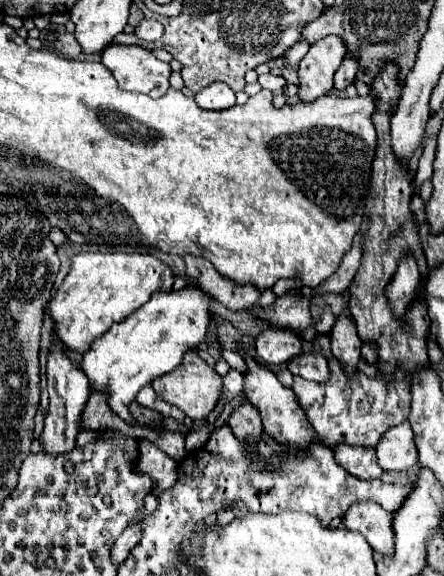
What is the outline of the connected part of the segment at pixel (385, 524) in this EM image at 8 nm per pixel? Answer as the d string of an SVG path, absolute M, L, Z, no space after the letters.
M357 502L343 516L345 528L361 532L369 546L379 554L393 552L393 512L383 510L375 502Z

